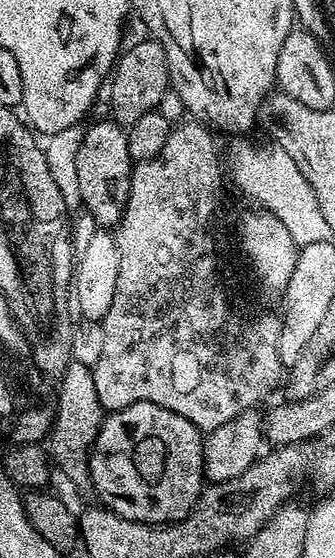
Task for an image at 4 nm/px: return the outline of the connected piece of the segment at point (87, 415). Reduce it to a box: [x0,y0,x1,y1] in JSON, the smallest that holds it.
[47,360,103,490]

